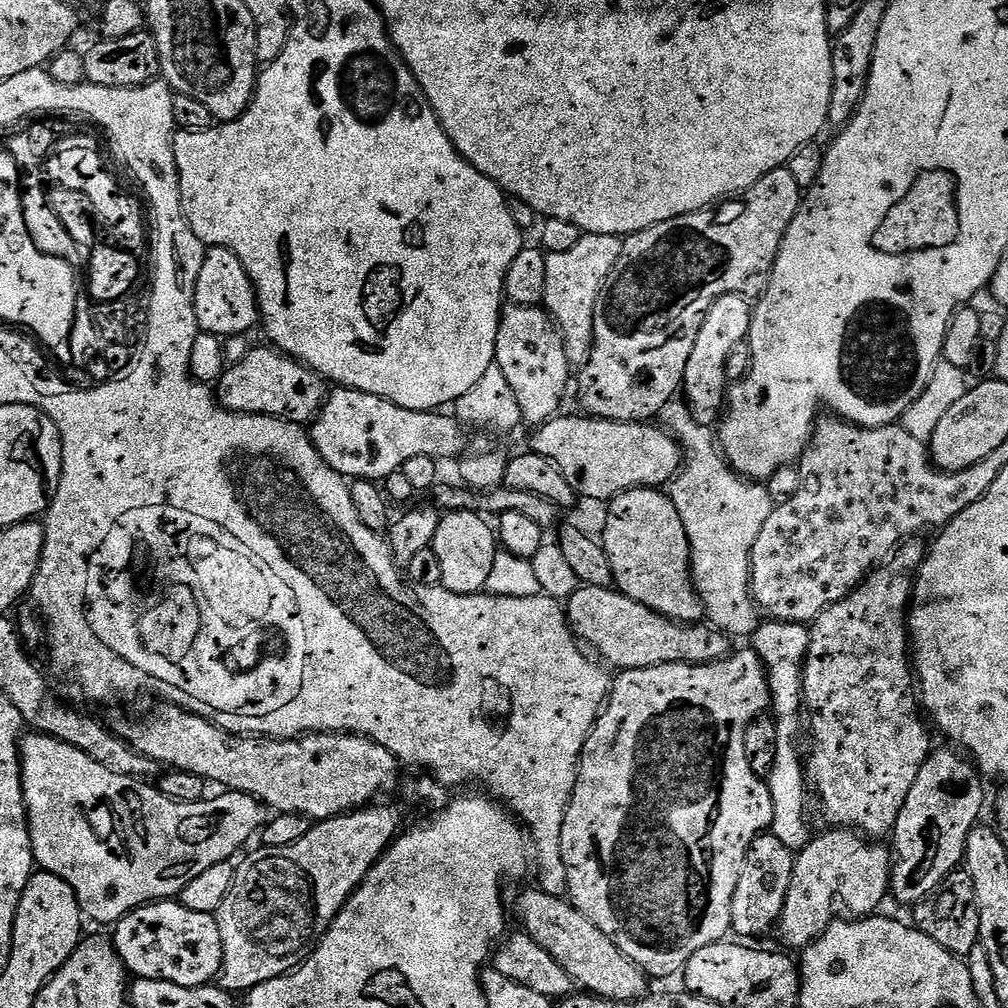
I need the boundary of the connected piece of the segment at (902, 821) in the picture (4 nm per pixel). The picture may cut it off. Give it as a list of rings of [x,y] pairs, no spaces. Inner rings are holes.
[[[933,751],[925,762],[924,769],[918,774],[918,782],[914,784],[914,790],[910,790],[910,798],[896,823],[896,848],[894,847],[890,892],[904,904],[916,904],[924,899],[927,901],[948,877],[965,863],[968,839],[973,828],[981,823],[980,815],[984,812],[985,777],[967,755],[956,752]]]

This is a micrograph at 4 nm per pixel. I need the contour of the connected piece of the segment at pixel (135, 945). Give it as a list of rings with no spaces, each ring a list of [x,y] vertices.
[[[176,898],[134,909],[118,921],[114,931],[116,953],[129,973],[141,980],[165,980],[187,988],[203,988],[211,985],[224,967],[217,917],[210,912],[186,910]]]

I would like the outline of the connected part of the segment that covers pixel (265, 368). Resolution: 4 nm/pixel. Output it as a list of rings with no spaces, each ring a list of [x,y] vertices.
[[[270,346],[253,348],[248,352],[241,367],[229,367],[220,377],[218,385],[219,403],[232,414],[280,417],[283,420],[306,426],[315,421],[330,394],[329,383],[320,373],[305,367],[300,361],[293,360],[292,357],[285,356],[284,353]]]

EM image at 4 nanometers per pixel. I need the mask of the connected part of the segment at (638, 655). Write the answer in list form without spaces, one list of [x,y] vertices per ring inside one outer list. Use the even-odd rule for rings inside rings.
[[[581,586],[567,600],[566,611],[577,637],[601,661],[616,670],[649,668],[659,664],[715,664],[717,660],[727,660],[734,652],[733,637],[727,632],[704,622],[678,624],[634,602],[613,587]]]

